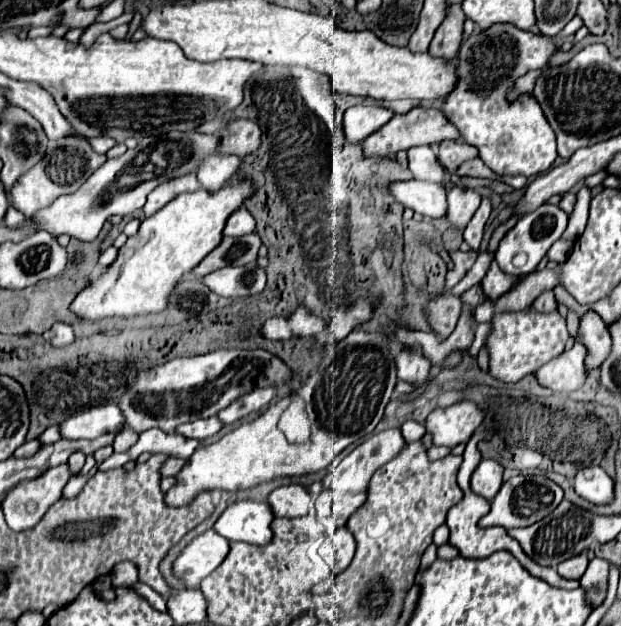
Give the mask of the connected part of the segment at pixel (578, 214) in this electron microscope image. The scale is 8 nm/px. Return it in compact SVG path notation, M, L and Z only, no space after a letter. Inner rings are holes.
M583 187L577 193L577 203L575 203L567 228L563 233L565 239L577 239L585 230L589 214L589 199L591 199L591 191Z

